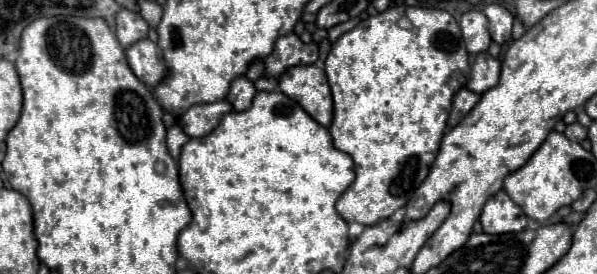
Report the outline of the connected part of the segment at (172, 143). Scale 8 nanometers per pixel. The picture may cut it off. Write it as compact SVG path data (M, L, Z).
M175 122L173 126L169 126L169 130L167 130L167 148L169 148L169 152L171 152L171 156L175 160L179 158L179 152L181 152L181 148L183 148L183 144L187 140L189 140L189 136L181 130L179 122Z

